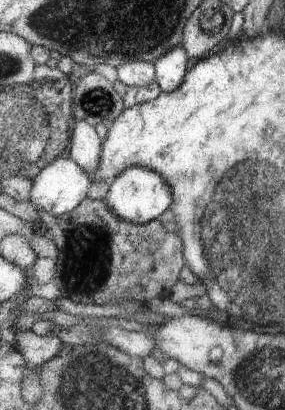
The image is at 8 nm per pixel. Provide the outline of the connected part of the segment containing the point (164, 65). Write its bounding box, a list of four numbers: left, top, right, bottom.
[153,46,188,92]

